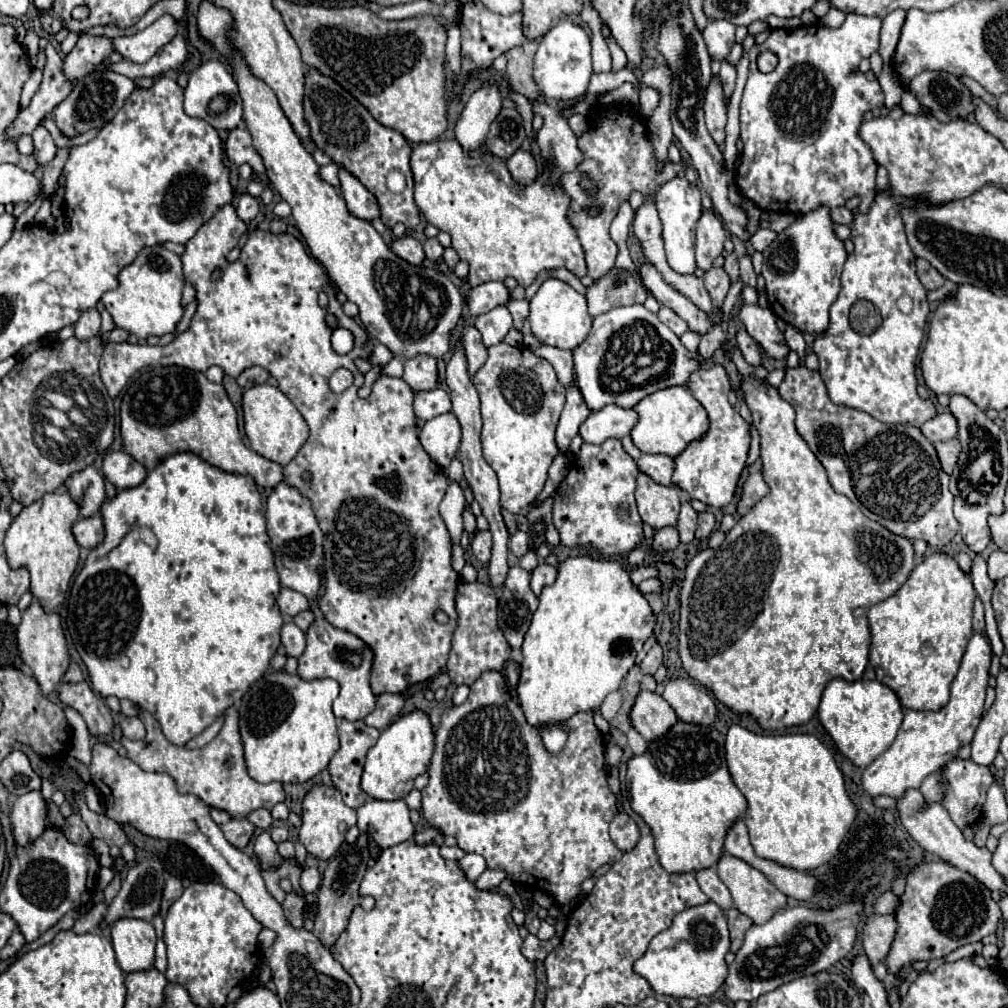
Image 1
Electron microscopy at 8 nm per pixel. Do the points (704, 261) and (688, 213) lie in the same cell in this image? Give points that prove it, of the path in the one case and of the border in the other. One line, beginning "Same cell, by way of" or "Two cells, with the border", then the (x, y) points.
Two cells, with the border (697, 267), (695, 258), (695, 228), (699, 216), (701, 216), (702, 214), (703, 209)

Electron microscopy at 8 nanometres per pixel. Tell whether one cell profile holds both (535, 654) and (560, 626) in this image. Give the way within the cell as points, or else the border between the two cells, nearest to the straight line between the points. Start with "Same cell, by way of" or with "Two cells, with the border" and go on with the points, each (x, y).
Same cell, by way of (549, 640)

